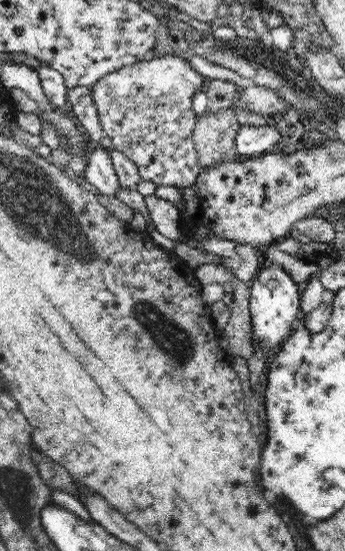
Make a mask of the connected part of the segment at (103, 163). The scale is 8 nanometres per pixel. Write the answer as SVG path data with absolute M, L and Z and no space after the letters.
M97 146L97 149L92 153L89 170L85 178L95 185L101 194L115 196L121 191L122 185L117 172L115 172L110 150Z

